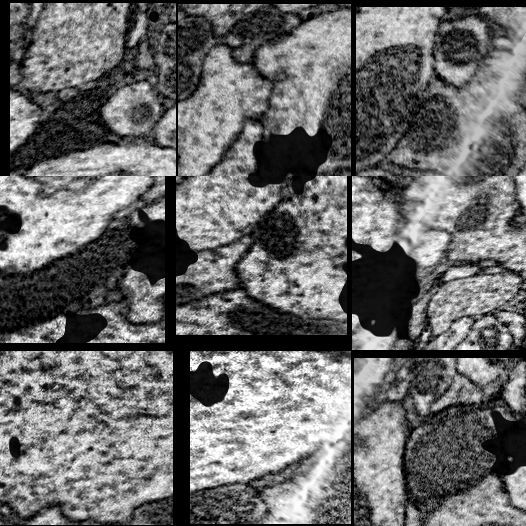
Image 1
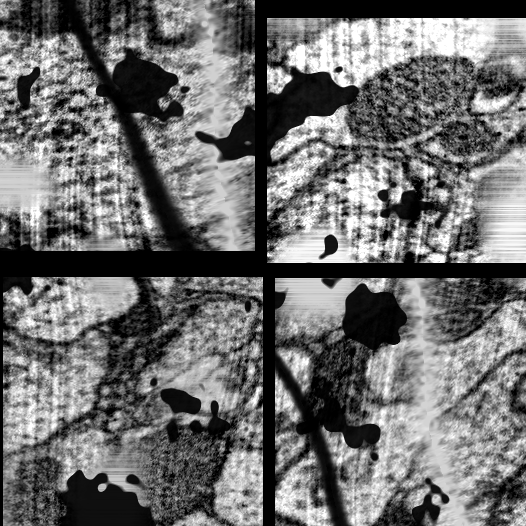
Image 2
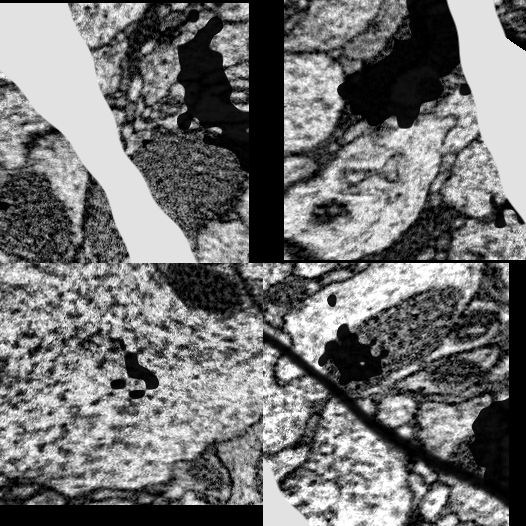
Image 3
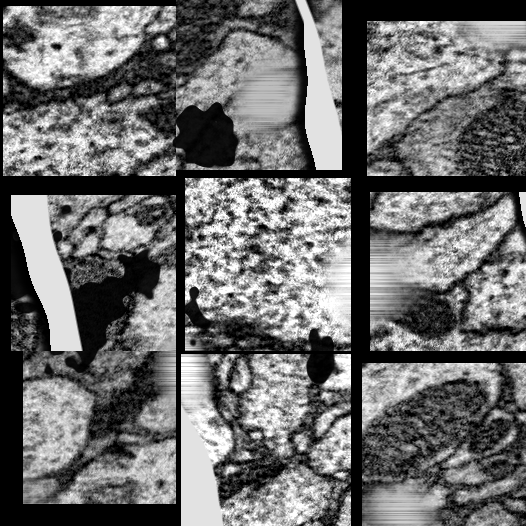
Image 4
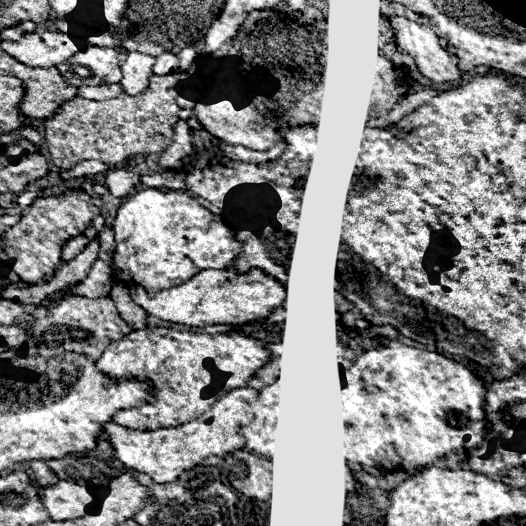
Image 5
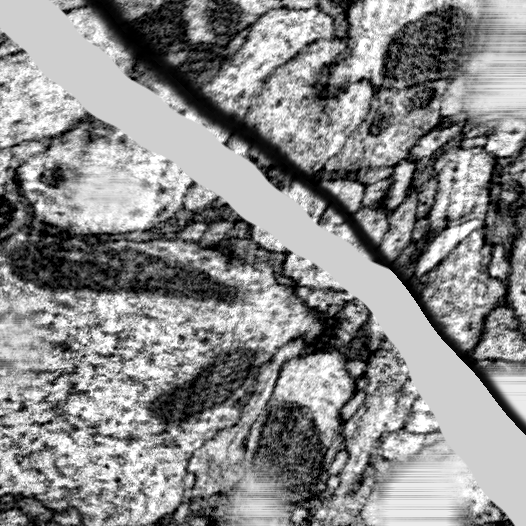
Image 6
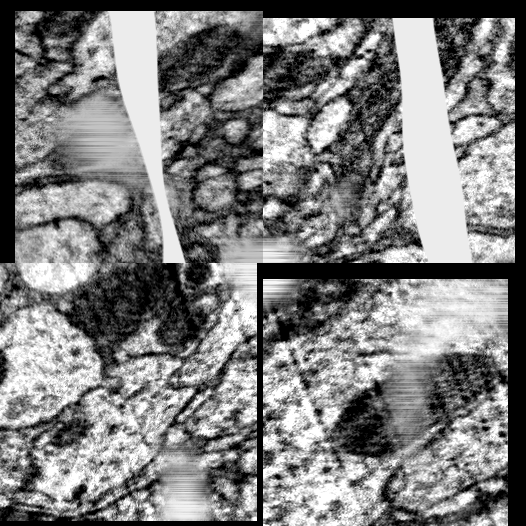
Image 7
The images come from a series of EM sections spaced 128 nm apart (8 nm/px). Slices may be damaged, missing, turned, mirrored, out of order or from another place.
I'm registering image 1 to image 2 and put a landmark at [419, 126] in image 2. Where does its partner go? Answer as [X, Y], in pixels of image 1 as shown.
[393, 121]

